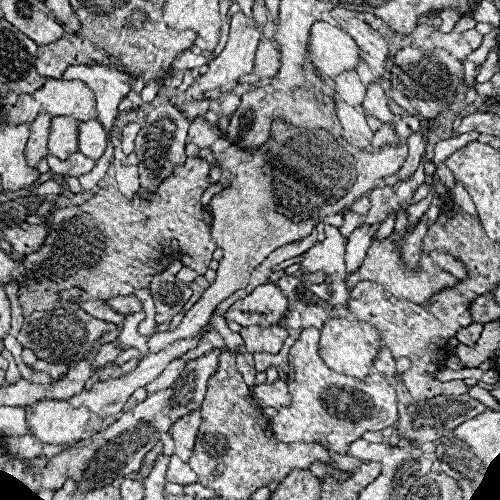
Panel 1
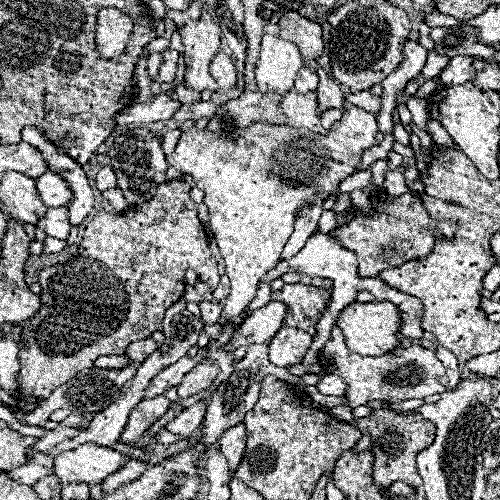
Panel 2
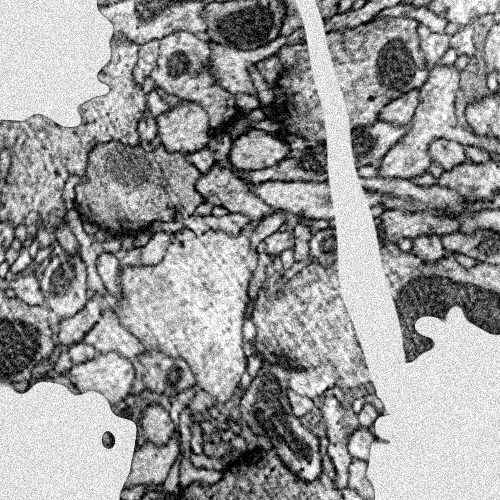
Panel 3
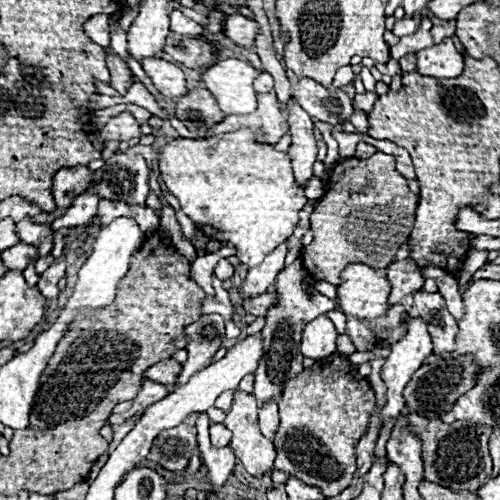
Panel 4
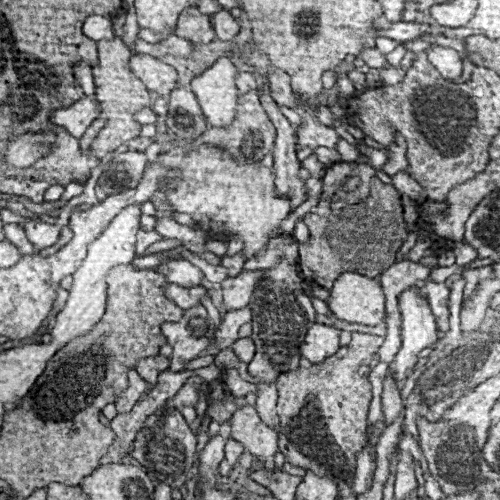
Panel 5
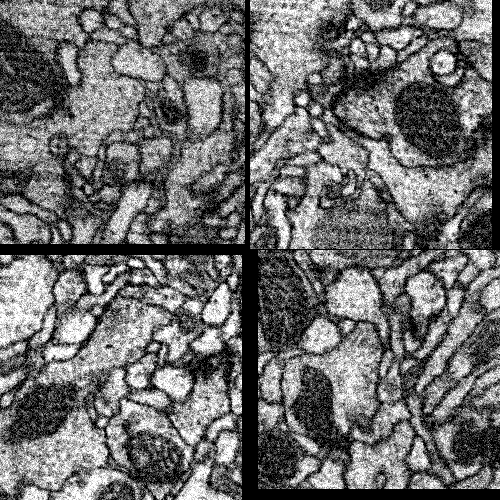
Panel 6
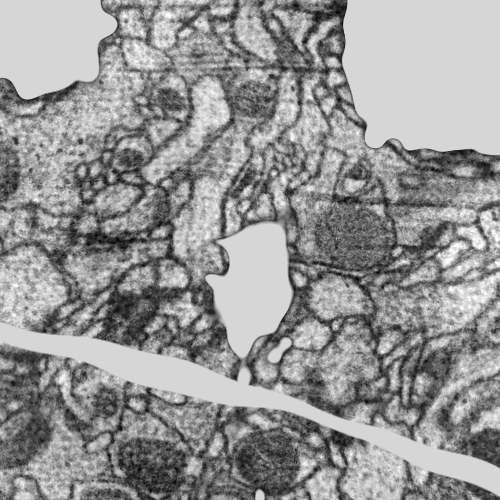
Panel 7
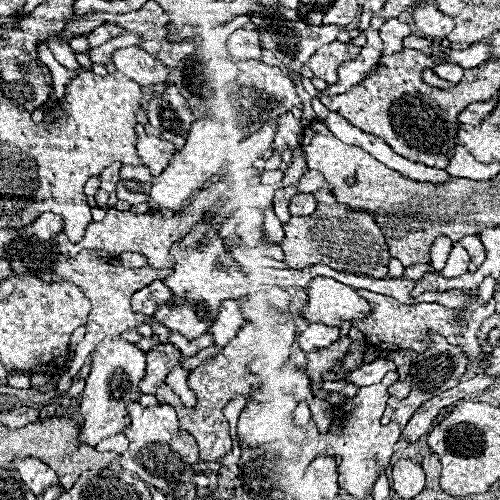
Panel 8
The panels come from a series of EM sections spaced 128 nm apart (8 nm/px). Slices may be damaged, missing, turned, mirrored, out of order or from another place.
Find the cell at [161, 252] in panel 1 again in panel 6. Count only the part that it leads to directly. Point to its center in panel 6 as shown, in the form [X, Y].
[46, 435]

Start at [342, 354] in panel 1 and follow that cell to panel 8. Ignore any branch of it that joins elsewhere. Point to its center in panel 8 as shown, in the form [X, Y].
[331, 300]

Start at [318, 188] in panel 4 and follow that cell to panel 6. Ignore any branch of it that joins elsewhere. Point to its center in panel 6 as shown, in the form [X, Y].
[286, 303]

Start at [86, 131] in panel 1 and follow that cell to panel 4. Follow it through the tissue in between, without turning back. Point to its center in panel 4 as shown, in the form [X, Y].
[18, 257]

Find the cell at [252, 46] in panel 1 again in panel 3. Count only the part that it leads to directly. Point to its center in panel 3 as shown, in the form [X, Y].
[150, 464]

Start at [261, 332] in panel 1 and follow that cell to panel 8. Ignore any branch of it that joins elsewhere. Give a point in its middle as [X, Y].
[318, 336]

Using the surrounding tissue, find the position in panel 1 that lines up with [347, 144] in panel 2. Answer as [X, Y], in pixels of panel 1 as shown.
[365, 164]

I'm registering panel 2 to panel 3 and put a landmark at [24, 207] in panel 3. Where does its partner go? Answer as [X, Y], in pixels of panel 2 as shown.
[434, 149]

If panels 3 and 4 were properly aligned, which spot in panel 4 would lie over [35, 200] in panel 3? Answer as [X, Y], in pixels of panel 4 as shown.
[410, 117]

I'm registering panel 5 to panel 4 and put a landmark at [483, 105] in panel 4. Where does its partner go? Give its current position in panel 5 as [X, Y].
[484, 107]

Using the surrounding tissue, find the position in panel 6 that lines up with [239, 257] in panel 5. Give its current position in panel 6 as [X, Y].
[230, 261]

